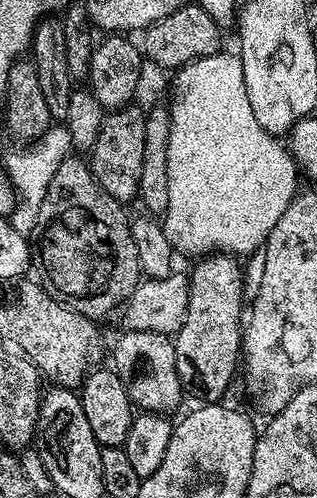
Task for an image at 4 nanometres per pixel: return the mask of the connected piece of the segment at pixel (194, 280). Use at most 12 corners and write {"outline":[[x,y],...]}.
{"outline":[[210,254],[188,273],[173,340],[182,389],[217,402],[243,356],[241,268]]}

